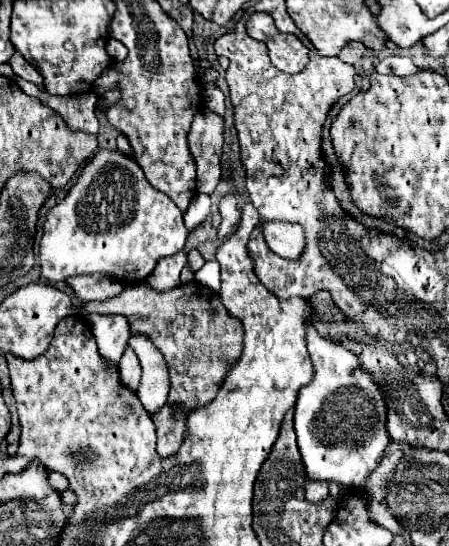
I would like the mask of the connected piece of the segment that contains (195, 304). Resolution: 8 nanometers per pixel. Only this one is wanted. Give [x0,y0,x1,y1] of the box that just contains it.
[78,281,242,457]

